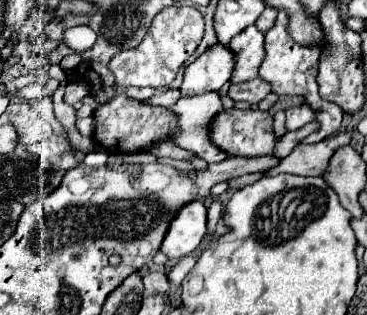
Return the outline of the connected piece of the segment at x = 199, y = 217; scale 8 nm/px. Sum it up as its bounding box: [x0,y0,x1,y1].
[159,200,207,260]

